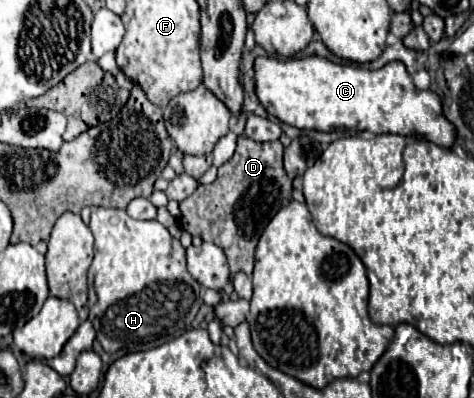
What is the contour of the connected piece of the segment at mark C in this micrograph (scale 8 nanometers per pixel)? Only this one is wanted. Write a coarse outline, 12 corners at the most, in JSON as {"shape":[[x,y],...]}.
{"shape":[[258,56],[268,114],[302,130],[456,130],[402,62]]}

